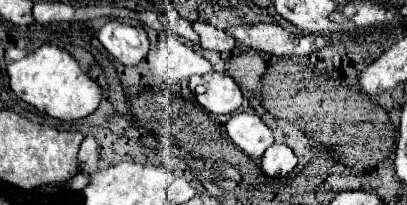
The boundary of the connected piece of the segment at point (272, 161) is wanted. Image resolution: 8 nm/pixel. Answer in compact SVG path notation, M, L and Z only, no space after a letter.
M275 142L269 150L265 150L261 164L263 164L263 172L269 178L285 178L287 174L293 172L297 164L297 156L289 146Z

